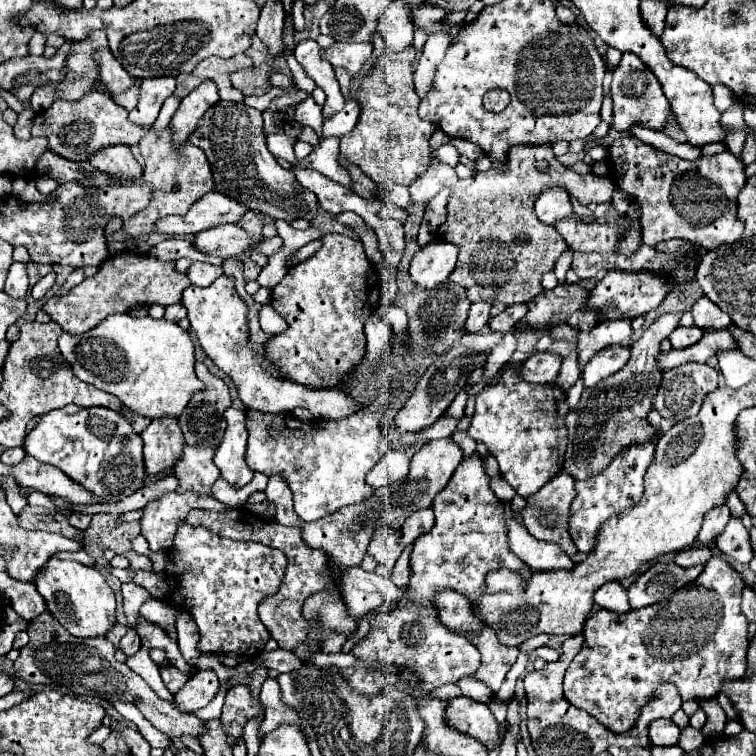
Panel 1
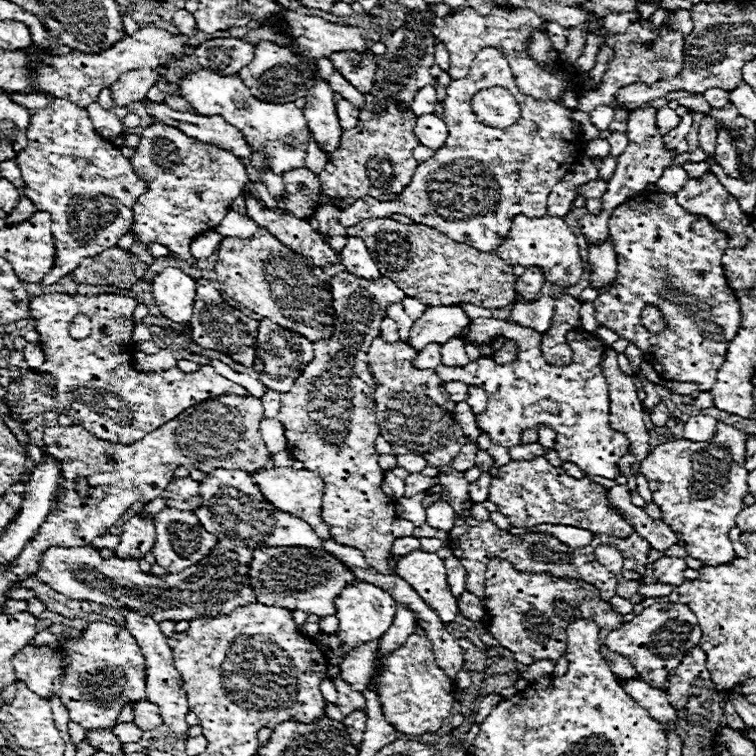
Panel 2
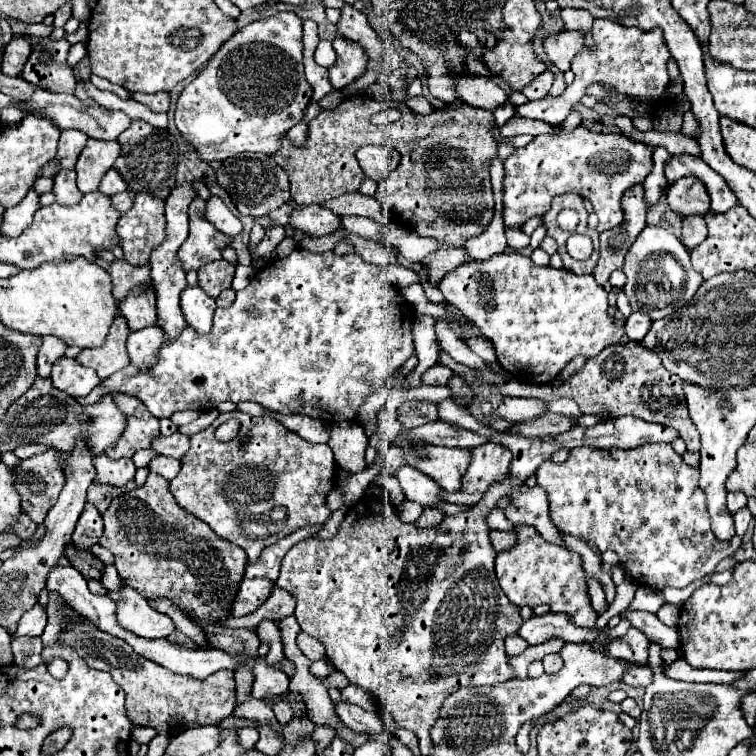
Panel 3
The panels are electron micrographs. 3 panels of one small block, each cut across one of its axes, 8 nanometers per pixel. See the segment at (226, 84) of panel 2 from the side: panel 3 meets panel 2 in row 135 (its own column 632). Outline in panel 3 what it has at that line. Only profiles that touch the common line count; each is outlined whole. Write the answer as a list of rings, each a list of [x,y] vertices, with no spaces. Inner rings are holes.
[[[650,224],[630,246],[622,270],[626,274],[626,284],[622,290],[628,296],[632,310],[646,312],[652,320],[672,316],[696,294],[696,290],[704,282],[702,276],[690,266],[690,254],[684,248],[682,240],[666,228]]]

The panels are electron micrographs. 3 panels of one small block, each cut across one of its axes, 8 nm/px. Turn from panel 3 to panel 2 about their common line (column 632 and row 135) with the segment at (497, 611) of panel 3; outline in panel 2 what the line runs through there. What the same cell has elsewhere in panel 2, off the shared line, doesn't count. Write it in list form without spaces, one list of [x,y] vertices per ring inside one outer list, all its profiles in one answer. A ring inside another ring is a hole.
[[[424,114],[416,118],[416,136],[420,140],[422,146],[428,146],[432,150],[438,150],[444,146],[446,138],[448,138],[448,128],[442,122],[442,118],[438,118],[436,114]]]

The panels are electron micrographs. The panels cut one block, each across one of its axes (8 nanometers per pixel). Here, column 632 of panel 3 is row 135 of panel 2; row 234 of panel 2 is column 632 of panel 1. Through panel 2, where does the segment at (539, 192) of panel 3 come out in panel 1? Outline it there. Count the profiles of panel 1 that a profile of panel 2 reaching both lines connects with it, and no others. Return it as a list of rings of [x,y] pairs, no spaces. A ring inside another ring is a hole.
[[[626,134],[608,148],[608,158],[616,186],[640,204],[644,244],[656,246],[664,240],[682,238],[696,242],[704,250],[712,250],[732,244],[742,236],[744,222],[736,218],[736,198],[746,184],[746,174],[744,164],[732,152],[724,150],[690,162]]]

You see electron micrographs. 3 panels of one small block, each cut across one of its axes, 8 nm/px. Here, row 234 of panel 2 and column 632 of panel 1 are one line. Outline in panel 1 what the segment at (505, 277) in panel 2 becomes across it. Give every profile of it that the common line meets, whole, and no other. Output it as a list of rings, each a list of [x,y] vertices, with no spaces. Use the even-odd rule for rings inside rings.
[[[662,314],[632,346],[632,358],[628,366],[606,380],[600,380],[600,384],[584,388],[580,404],[568,412],[568,450],[564,472],[568,472],[574,480],[598,476],[622,450],[630,448],[630,444],[644,444],[658,436],[658,428],[648,422],[652,396],[656,396],[656,388],[660,388],[662,380],[662,372],[656,368],[656,356],[660,354],[660,342],[672,334],[680,316],[682,314]]]

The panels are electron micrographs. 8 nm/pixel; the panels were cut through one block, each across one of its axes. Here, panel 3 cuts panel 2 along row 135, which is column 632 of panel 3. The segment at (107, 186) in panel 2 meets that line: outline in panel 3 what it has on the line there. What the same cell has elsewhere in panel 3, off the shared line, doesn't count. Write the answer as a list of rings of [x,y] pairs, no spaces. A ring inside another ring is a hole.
[[[594,20],[592,38],[594,38],[596,50],[590,52],[588,48],[584,48],[584,52],[580,52],[580,56],[576,56],[576,60],[572,62],[572,72],[576,74],[576,78],[570,86],[566,86],[564,94],[526,102],[516,108],[518,116],[536,118],[536,120],[544,120],[550,124],[560,124],[570,114],[572,106],[582,100],[582,96],[586,94],[586,88],[594,82],[608,84],[610,88],[616,88],[618,92],[622,92],[630,98],[638,98],[638,100],[660,102],[664,98],[664,90],[670,82],[670,76],[666,70],[670,52],[664,44],[664,36],[660,30],[642,32],[638,28],[620,26],[612,20]],[[594,72],[596,72],[596,76],[594,76]]]

